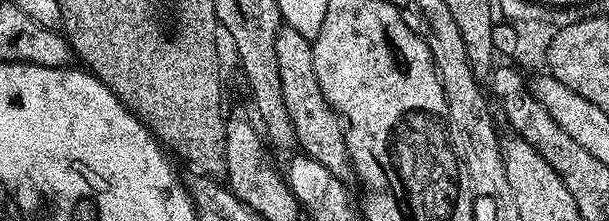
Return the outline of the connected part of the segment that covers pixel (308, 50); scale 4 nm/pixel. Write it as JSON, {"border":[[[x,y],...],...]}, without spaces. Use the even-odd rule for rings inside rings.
{"border":[[[282,26],[275,34],[275,66],[279,74],[279,90],[282,91],[283,106],[287,108],[289,121],[293,127],[293,138],[304,155],[315,158],[319,166],[327,166],[331,174],[348,177],[351,161],[345,146],[345,129],[332,106],[323,98],[313,70],[313,45],[303,34],[293,32]]]}

